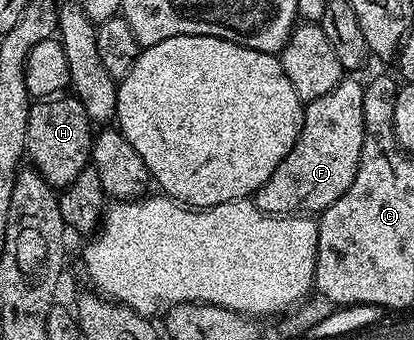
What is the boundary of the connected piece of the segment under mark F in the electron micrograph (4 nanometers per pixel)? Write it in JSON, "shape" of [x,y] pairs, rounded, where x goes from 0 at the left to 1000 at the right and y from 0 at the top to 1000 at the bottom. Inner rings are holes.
{"shape":[[[829,226],[800,274],[734,306],[732,368],[703,450],[674,474],[674,497],[621,562],[616,594],[628,621],[647,632],[773,626],[843,553],[877,450],[879,271],[874,235]]]}

